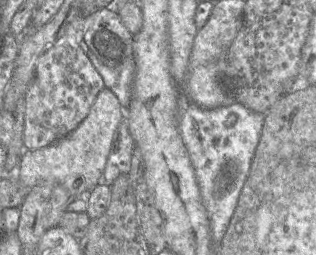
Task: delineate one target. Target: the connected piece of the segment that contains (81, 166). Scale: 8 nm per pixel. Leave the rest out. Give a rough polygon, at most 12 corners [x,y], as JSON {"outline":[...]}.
{"outline":[[103,88],[79,126],[26,150],[18,180],[74,197],[102,182],[124,117]]}

